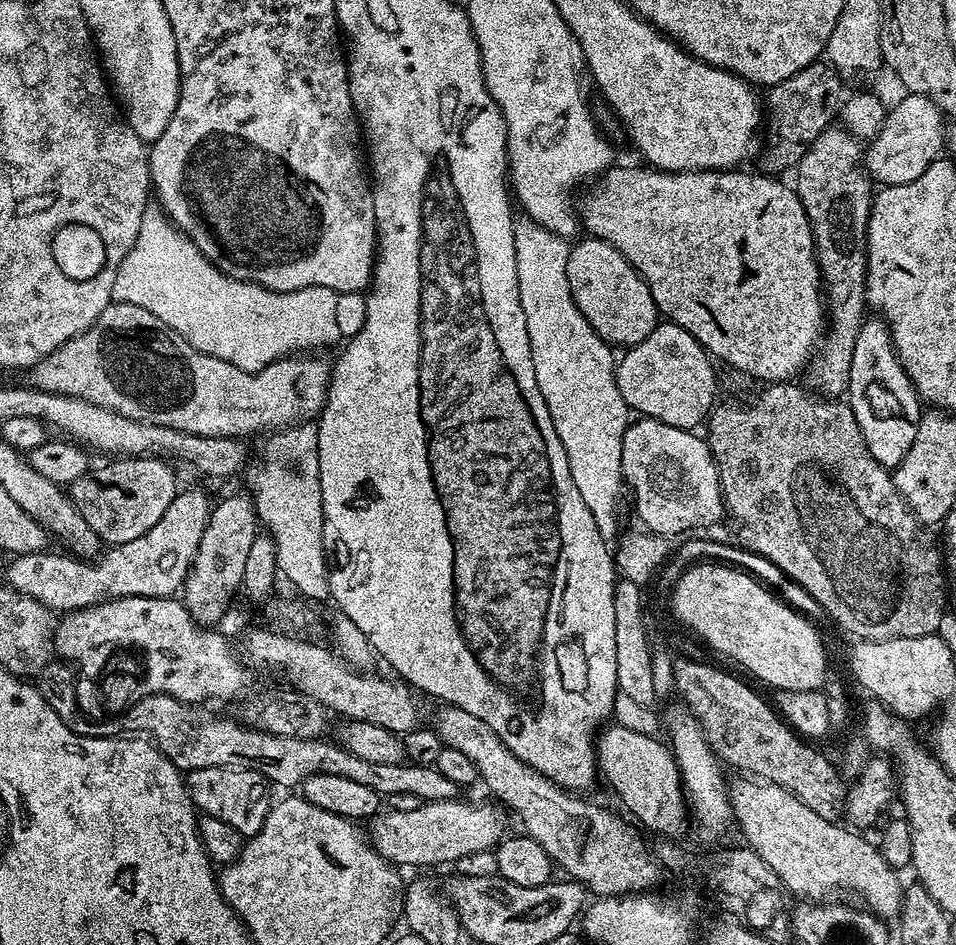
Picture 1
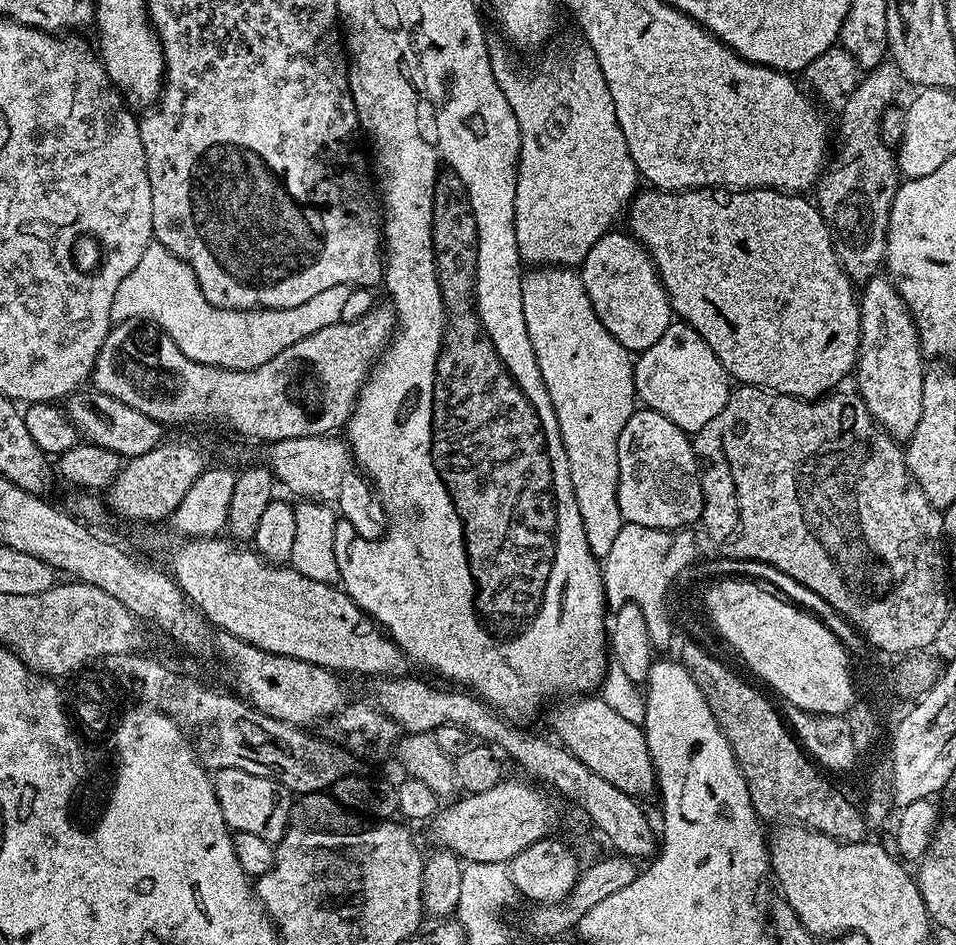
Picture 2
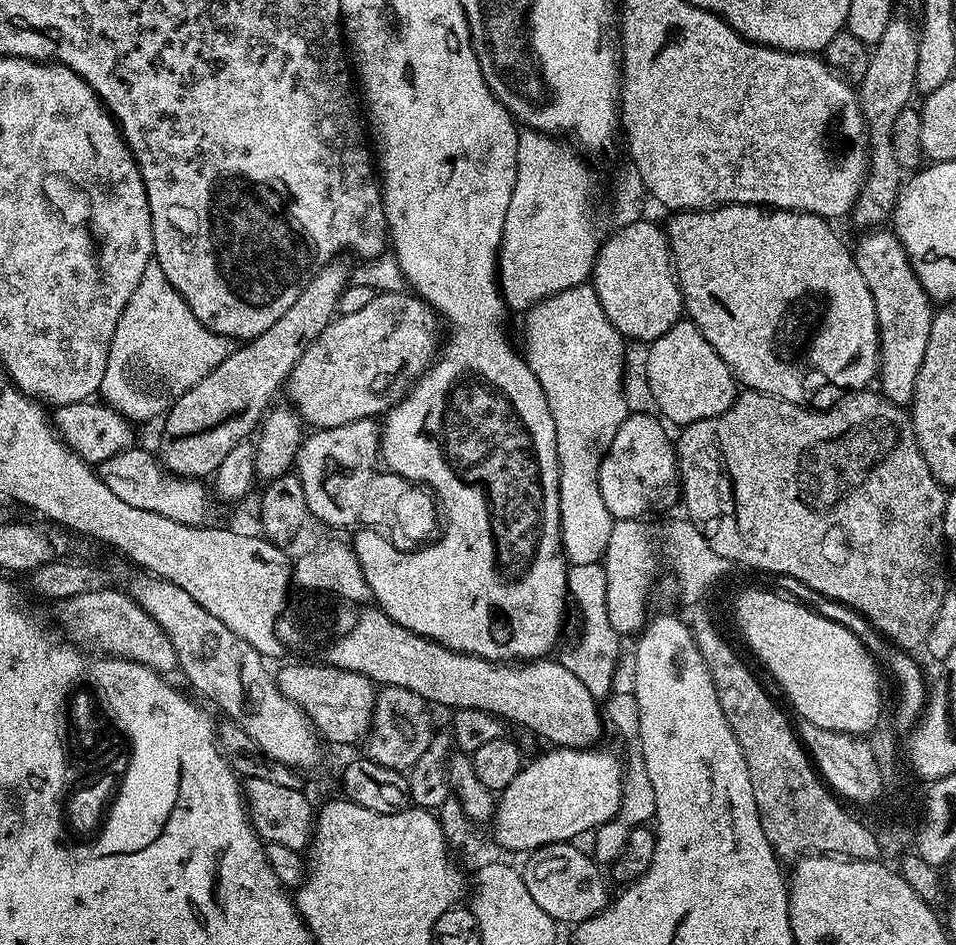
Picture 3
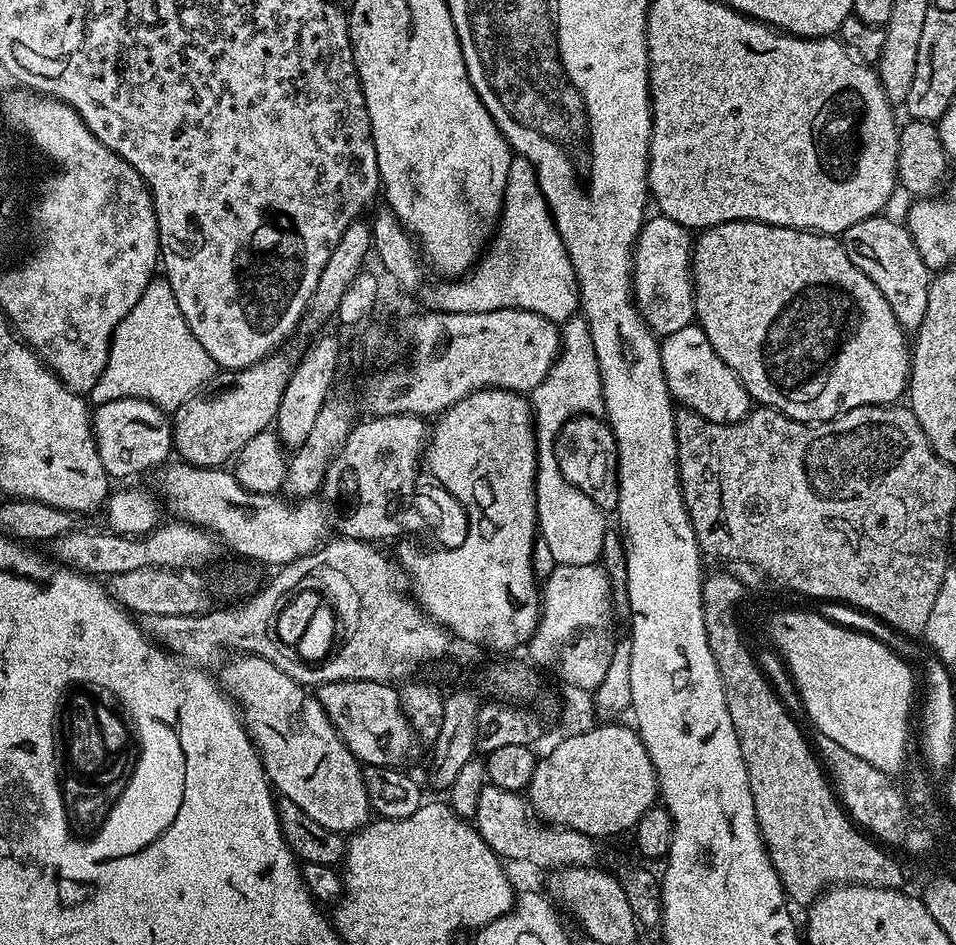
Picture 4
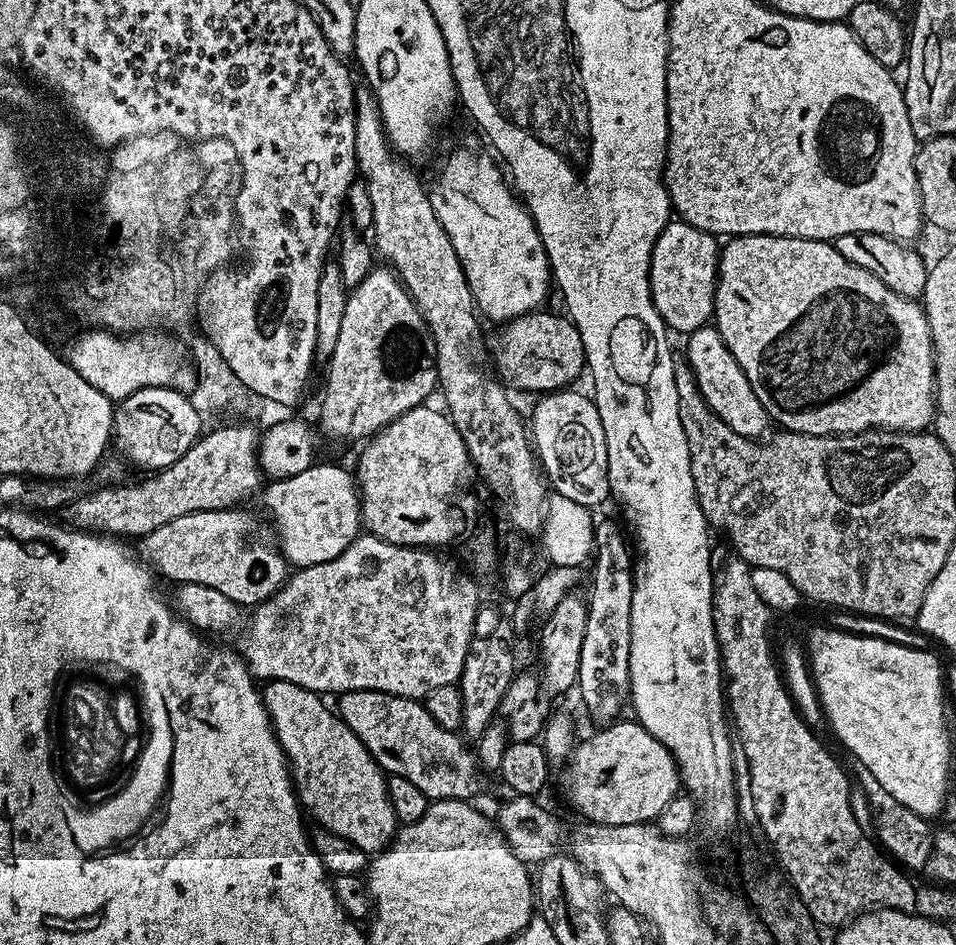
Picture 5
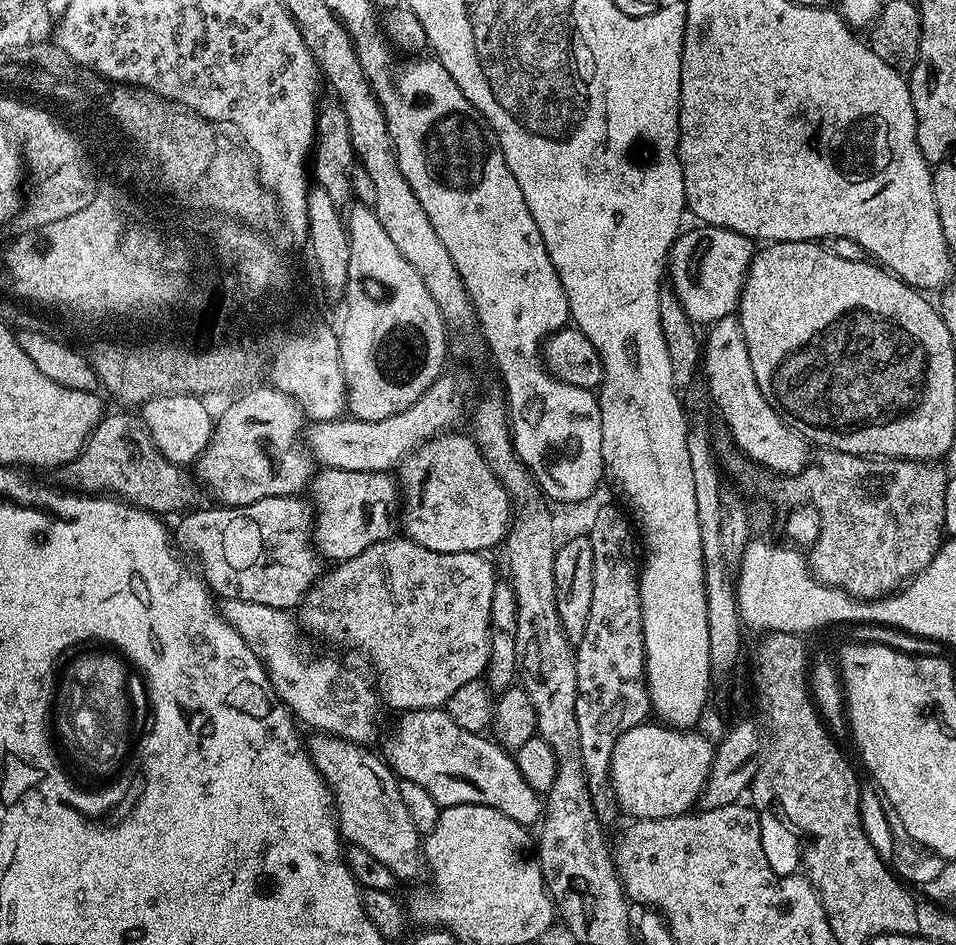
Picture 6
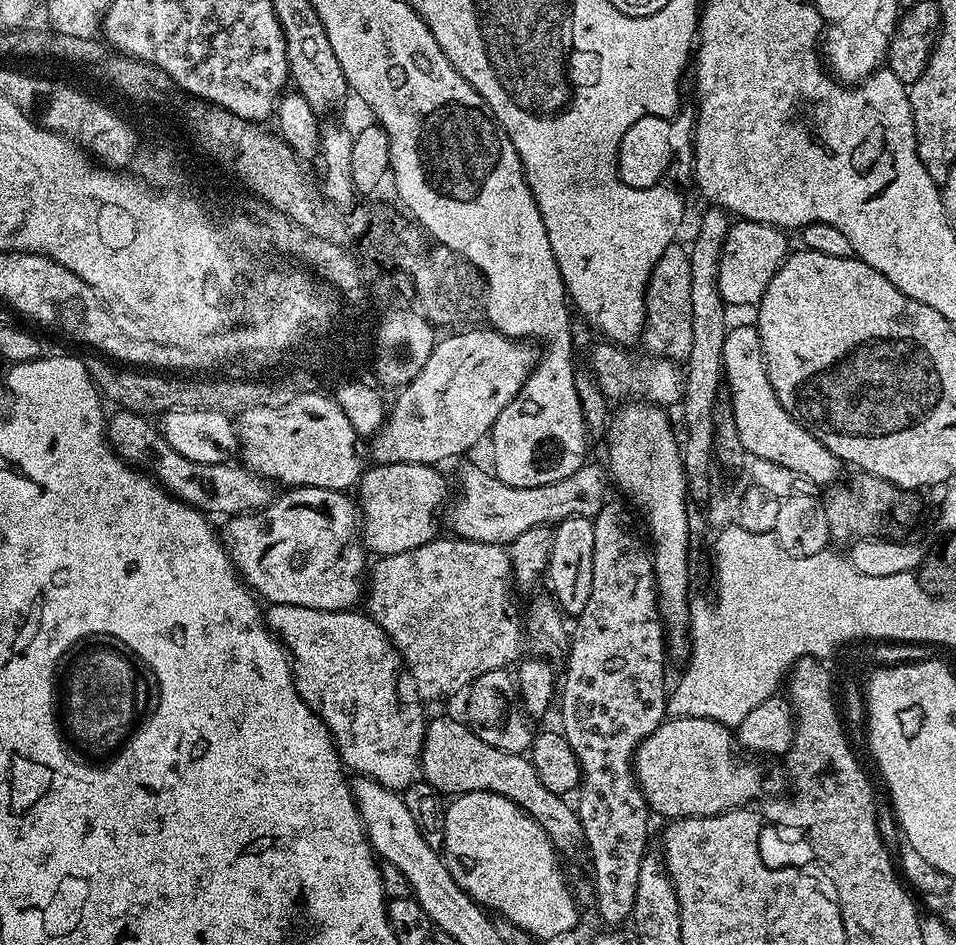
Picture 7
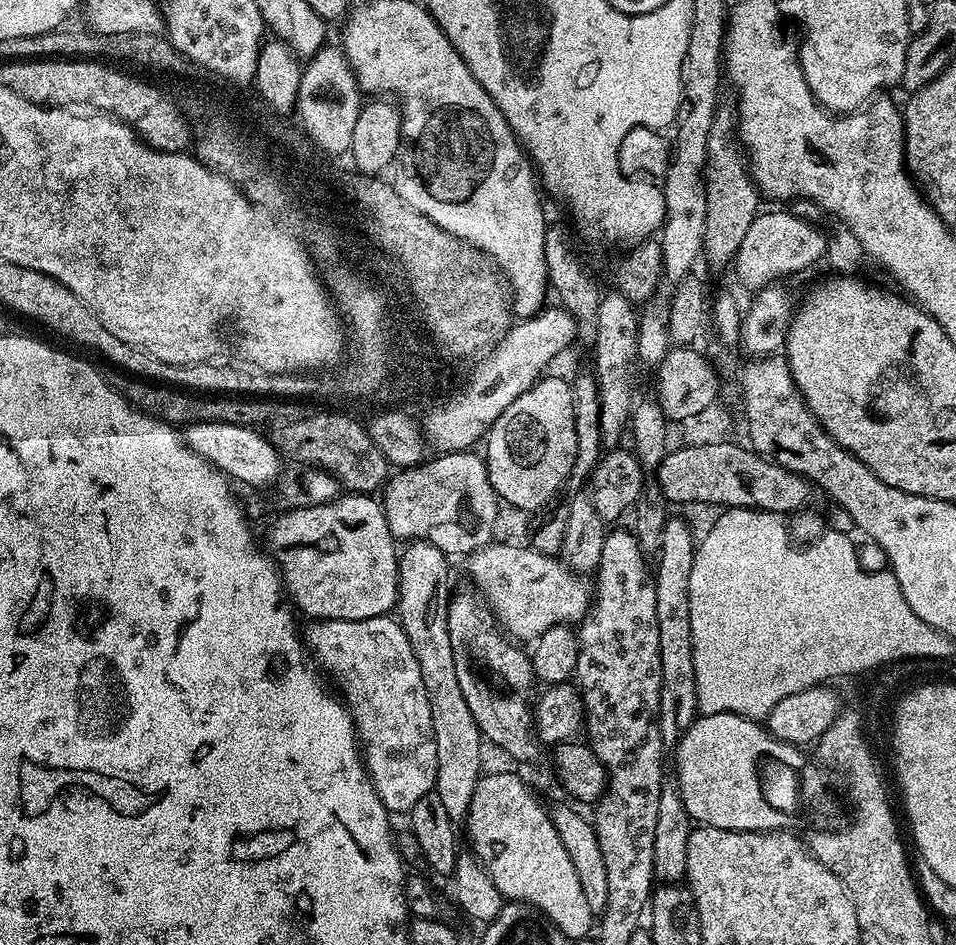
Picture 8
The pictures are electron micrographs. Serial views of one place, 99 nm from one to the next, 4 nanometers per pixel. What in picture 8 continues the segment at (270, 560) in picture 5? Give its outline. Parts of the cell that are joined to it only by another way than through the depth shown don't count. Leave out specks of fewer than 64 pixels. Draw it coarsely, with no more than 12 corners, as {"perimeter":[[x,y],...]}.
{"perimeter":[[372,494],[268,528],[283,591],[312,620],[389,615],[398,544]]}

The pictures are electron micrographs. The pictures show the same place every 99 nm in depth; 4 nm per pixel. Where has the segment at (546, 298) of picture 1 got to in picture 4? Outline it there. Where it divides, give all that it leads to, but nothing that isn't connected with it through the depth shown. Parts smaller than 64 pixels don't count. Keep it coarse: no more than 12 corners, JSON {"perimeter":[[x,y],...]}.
{"perimeter":[[588,323],[530,393],[536,523],[556,564],[601,559],[605,513],[567,478],[556,444],[604,395]]}

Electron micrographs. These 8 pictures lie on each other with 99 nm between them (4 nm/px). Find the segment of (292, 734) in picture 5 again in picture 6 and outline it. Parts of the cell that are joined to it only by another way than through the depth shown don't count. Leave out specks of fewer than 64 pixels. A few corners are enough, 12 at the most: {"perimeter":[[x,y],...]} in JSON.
{"perimeter":[[306,747],[340,835],[394,873],[422,869],[400,780],[369,747]]}

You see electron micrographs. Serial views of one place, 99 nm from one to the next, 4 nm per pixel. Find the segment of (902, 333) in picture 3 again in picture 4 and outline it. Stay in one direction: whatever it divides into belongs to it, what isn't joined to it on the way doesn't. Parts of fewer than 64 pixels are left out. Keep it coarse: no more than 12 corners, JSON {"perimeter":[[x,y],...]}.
{"perimeter":[[888,214],[842,233],[848,263],[905,333],[926,318],[930,270]]}

